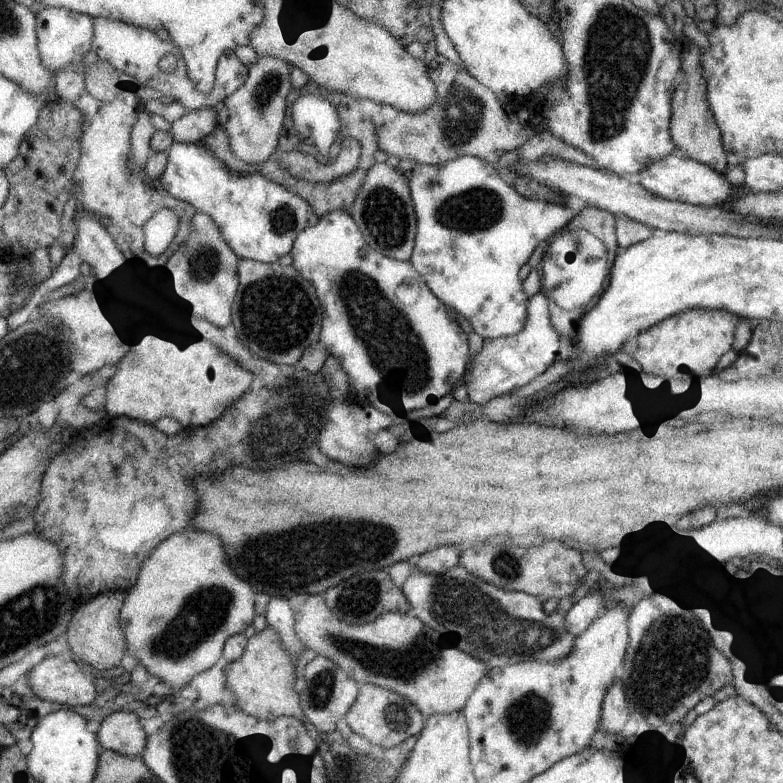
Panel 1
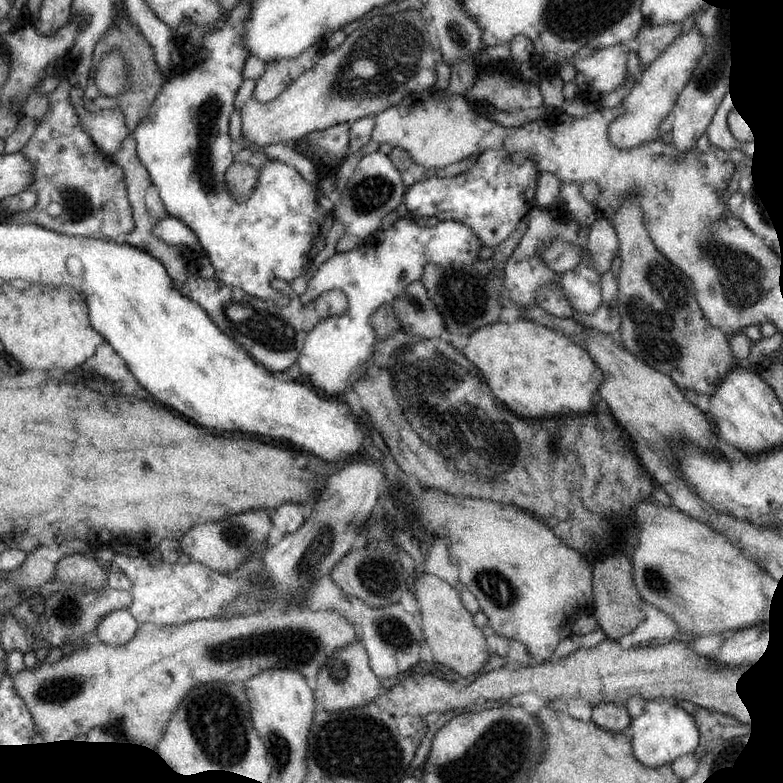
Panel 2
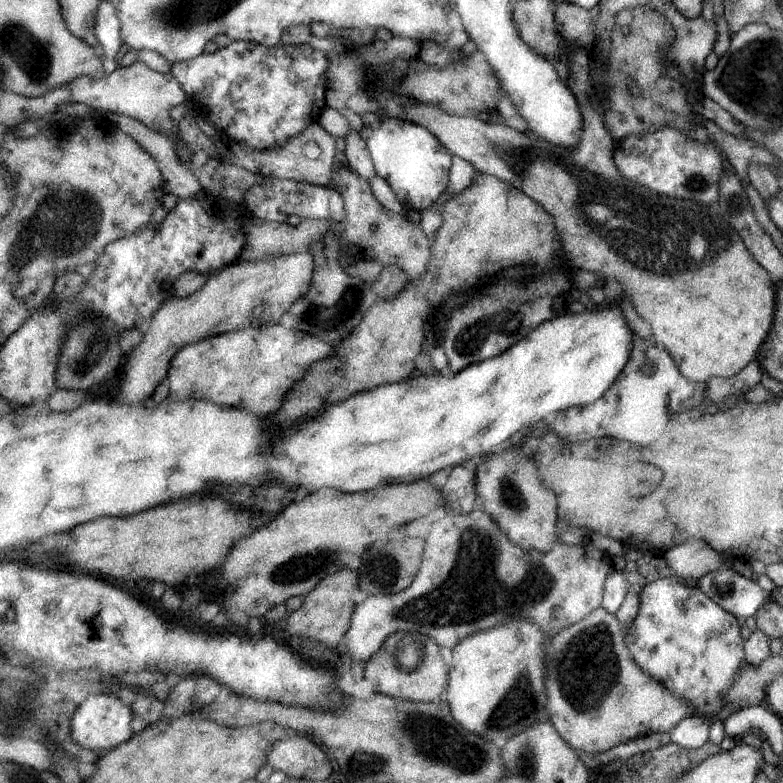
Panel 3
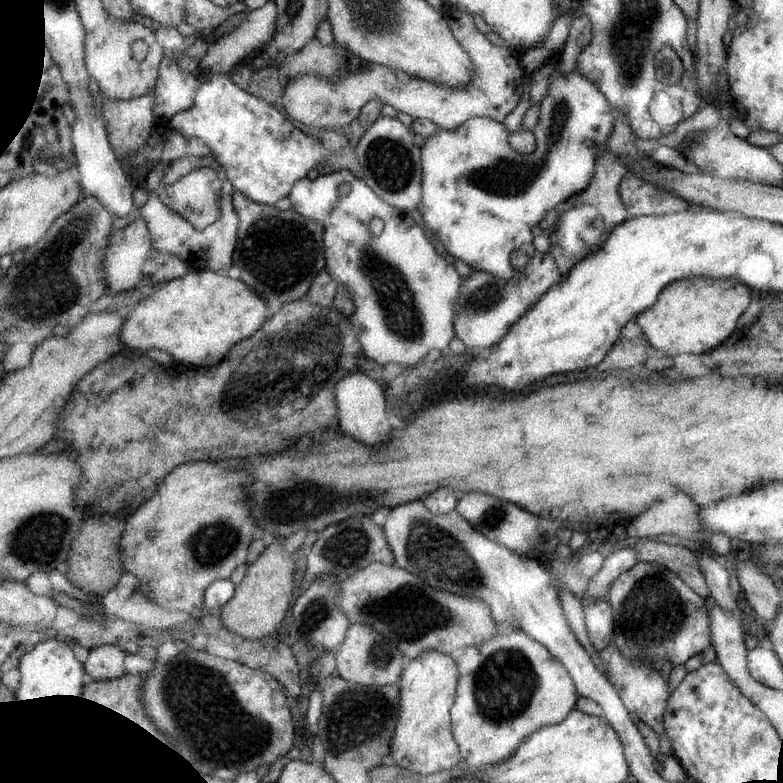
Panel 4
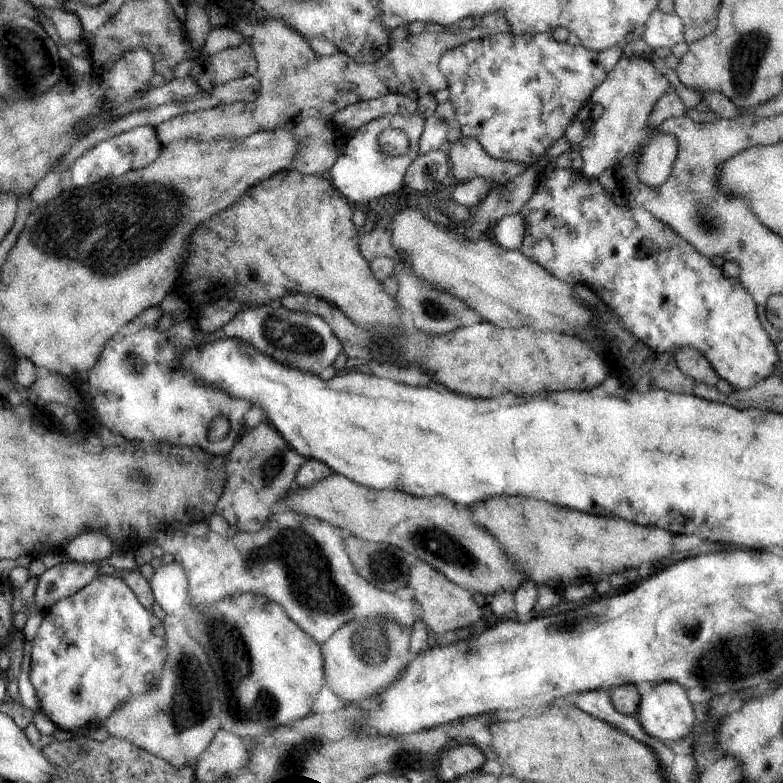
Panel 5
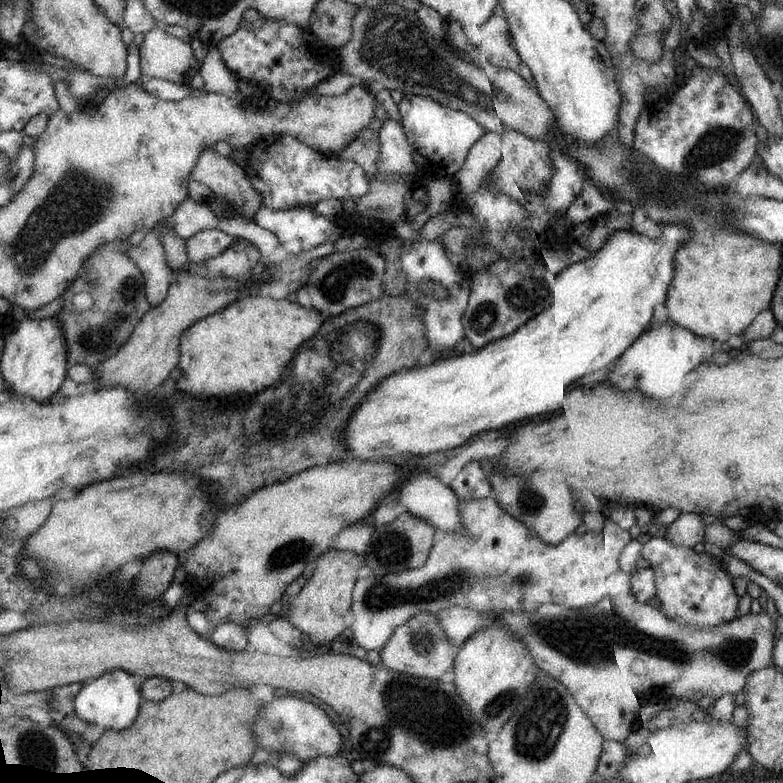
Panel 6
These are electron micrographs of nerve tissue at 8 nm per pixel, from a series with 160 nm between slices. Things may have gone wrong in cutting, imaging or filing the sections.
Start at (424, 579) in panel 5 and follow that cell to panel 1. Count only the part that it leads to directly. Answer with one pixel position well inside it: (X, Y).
(262, 679)

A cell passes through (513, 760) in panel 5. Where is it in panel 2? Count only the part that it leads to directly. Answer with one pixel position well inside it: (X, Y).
(587, 782)

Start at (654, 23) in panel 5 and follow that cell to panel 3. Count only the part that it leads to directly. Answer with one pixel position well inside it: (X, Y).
(107, 25)

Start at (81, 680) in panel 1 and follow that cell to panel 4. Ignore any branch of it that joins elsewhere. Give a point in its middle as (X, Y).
(13, 602)

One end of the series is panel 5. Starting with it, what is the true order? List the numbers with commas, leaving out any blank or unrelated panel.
5, 3, 6, 2, 4, 1

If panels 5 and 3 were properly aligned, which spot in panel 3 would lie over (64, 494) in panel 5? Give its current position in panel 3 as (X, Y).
(718, 494)

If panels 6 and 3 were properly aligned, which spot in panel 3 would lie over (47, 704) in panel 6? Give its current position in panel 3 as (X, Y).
(28, 736)

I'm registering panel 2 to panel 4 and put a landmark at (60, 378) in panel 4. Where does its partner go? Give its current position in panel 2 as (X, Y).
(679, 439)

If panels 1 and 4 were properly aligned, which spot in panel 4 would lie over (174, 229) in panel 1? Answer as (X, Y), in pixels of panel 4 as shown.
(183, 168)

